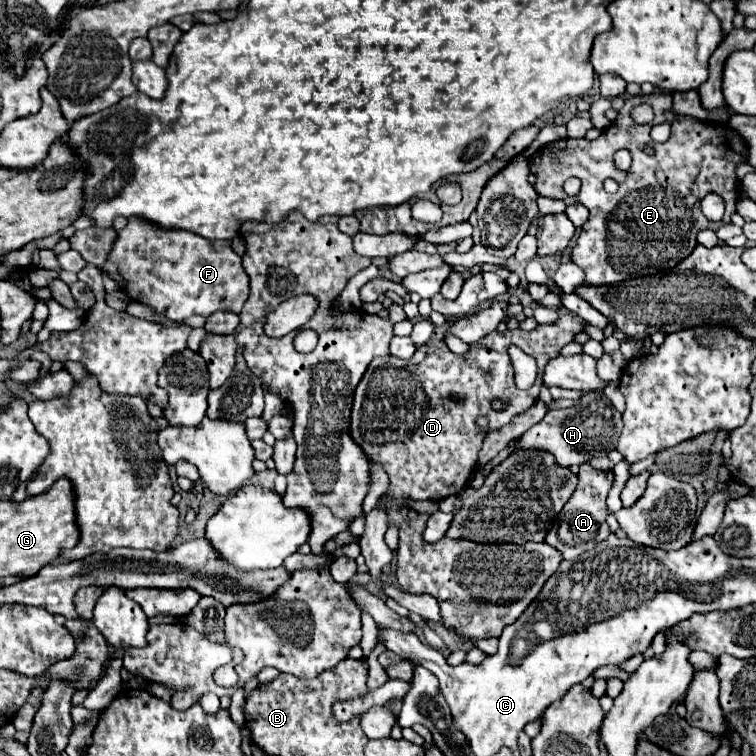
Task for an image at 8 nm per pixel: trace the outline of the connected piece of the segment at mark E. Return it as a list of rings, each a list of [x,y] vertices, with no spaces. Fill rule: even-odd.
[[[651,93],[651,95],[637,95],[629,97],[619,111],[617,119],[601,133],[599,139],[589,141],[589,139],[559,139],[553,143],[547,143],[541,147],[535,155],[531,155],[529,169],[537,177],[535,181],[535,191],[541,197],[549,199],[561,199],[565,205],[571,203],[581,203],[589,209],[589,221],[581,227],[581,233],[577,237],[577,245],[571,253],[573,263],[577,263],[585,271],[585,283],[593,285],[605,285],[605,283],[617,283],[625,281],[629,277],[643,277],[643,275],[655,275],[667,269],[673,269],[677,263],[681,263],[685,257],[693,253],[697,247],[697,233],[703,229],[713,229],[717,231],[721,225],[731,223],[731,215],[735,213],[735,205],[739,201],[739,177],[737,177],[737,165],[747,163],[749,159],[749,147],[745,139],[731,129],[729,125],[711,125],[705,121],[699,121],[695,117],[677,117],[671,121],[671,137],[665,143],[655,143],[649,135],[651,123],[649,125],[637,125],[629,111],[635,105],[647,103],[655,111],[655,121],[663,123],[665,113],[671,111],[671,95],[669,93]],[[643,145],[651,145],[655,149],[655,155],[643,153]],[[619,149],[627,149],[631,153],[631,167],[627,171],[617,169],[613,155]],[[577,177],[581,179],[581,193],[577,197],[567,197],[563,193],[561,179]],[[605,179],[615,179],[619,183],[619,191],[615,195],[609,195],[603,189]],[[707,193],[715,193],[723,199],[725,203],[725,217],[721,223],[711,223],[703,213],[701,213],[701,199]]]

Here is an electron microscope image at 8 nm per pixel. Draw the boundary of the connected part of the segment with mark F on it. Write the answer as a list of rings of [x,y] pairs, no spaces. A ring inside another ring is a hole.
[[[129,217],[127,227],[119,231],[103,271],[121,283],[133,299],[145,301],[173,321],[183,321],[191,315],[209,317],[219,309],[239,313],[249,297],[249,277],[241,265],[241,257],[231,249],[231,241],[211,241],[189,231],[163,229],[143,217]],[[137,285],[149,285],[155,301],[141,299],[141,293],[131,291]]]

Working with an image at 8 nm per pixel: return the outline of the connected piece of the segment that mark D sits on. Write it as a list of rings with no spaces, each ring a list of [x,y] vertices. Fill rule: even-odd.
[[[559,307],[559,319],[555,323],[537,325],[533,331],[493,331],[473,343],[465,355],[451,353],[445,341],[429,339],[409,361],[393,355],[375,357],[355,391],[351,437],[363,447],[369,461],[381,463],[389,473],[391,483],[385,499],[393,499],[393,503],[401,507],[407,499],[441,501],[459,495],[477,469],[477,457],[487,431],[501,429],[539,399],[543,367],[549,359],[557,357],[561,347],[571,343],[585,325],[587,321],[579,315]],[[511,345],[517,345],[537,361],[537,381],[527,391],[517,389],[513,381],[513,365],[507,353]],[[451,393],[457,393],[459,399],[453,401],[449,397]],[[495,397],[509,403],[505,411],[491,409],[491,399]],[[479,415],[489,417],[487,431],[475,425]]]

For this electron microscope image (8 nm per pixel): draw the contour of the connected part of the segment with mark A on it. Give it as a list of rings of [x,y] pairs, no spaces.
[[[583,463],[579,469],[579,483],[573,493],[573,497],[565,503],[563,513],[557,519],[557,529],[551,529],[545,535],[545,543],[553,545],[563,559],[577,559],[581,553],[593,549],[597,543],[605,541],[609,537],[609,525],[605,523],[607,519],[607,505],[605,497],[613,485],[613,473],[611,471],[597,471],[591,465]]]

